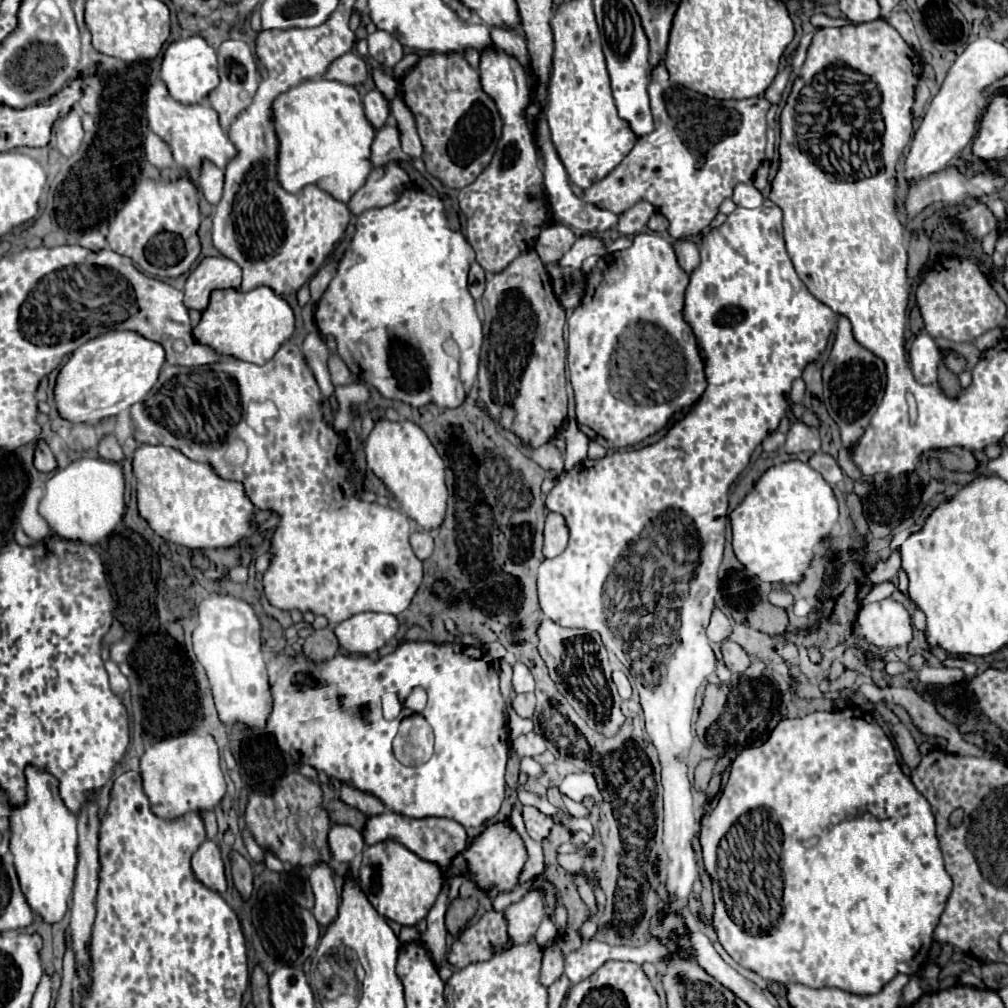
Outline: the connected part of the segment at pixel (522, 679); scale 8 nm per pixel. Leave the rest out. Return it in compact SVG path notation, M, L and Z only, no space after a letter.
M517 662L513 666L513 690L519 692L533 692L535 690L535 680L533 674L529 672L529 668L525 668L525 664Z

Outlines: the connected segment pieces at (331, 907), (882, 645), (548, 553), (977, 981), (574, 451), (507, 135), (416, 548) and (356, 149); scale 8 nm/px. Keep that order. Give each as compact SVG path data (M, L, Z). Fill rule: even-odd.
M313 864L311 872L309 872L309 882L311 882L313 894L315 894L313 916L317 918L319 924L329 926L335 920L337 908L339 908L339 896L335 890L331 866L329 864Z
M885 598L859 608L857 636L867 638L879 650L907 646L911 642L911 616L903 604Z
M549 512L547 520L545 520L545 546L543 546L543 554L545 558L555 558L559 556L565 546L567 546L567 538L569 538L569 530L565 524L565 518L561 514Z
M961 972L957 984L965 984L965 986L973 986L973 988L987 988L987 986L983 984L983 980L981 980L979 976L971 974L971 972Z
M567 418L561 426L561 434L567 440L567 452L565 452L565 470L571 470L575 464L583 462L587 458L587 444L589 438L577 428L575 418Z
M501 48L481 52L479 76L483 90L495 100L505 122L503 136L491 164L477 176L477 180L459 192L459 206L467 218L467 240L475 250L477 262L487 272L501 272L511 260L535 246L537 234L549 226L549 202L543 190L543 172L525 108L529 104L527 76L521 64Z
M415 530L411 534L411 548L419 560L425 560L433 552L433 538L425 530Z
M313 78L305 80L273 100L273 126L277 128L279 152L277 152L277 180L287 192L299 192L301 188L315 184L321 190L329 192L335 200L347 202L367 180L371 172L371 142L375 136L373 126L363 114L361 96L353 86Z

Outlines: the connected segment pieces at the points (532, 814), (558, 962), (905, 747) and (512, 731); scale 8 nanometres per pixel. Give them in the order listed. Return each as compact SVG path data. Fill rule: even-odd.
M524 805L522 808L522 817L526 831L532 839L542 841L549 836L554 823L537 808Z
M551 944L549 948L543 950L543 964L541 964L539 982L543 986L551 986L561 974L563 974L563 954L555 944Z
M897 722L895 726L891 726L891 736L893 736L893 740L895 740L895 744L897 744L899 752L901 752L903 762L909 768L917 768L917 764L921 760L921 754L919 754L919 748L917 748L911 732L901 722Z
M509 708L509 712L507 712L507 716L509 716L507 724L509 724L509 738L511 738L511 740L515 740L519 734L527 734L527 732L533 730L533 722L531 722L531 720L523 720L523 718L517 716L511 708Z

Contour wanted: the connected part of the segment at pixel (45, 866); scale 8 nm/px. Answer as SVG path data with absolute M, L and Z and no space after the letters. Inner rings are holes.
M29 766L29 768L25 768L25 780L27 780L27 786L25 786L27 800L23 806L13 808L9 814L9 828L11 828L9 848L11 848L11 854L15 858L15 870L19 876L21 890L23 890L31 910L41 914L45 922L59 922L67 912L67 904L69 904L73 880L75 880L77 818L73 812L69 812L69 808L65 808L65 802L59 796L55 776L49 776L49 772L41 772L41 768Z

